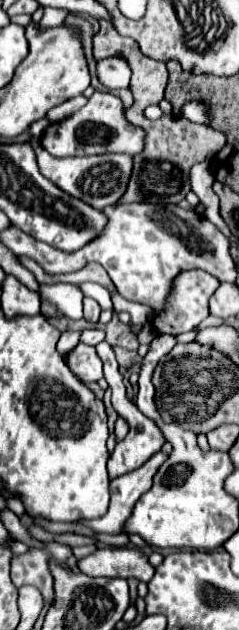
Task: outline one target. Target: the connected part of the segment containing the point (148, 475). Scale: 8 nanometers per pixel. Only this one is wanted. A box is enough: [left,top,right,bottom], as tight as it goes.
[75,452,167,534]

